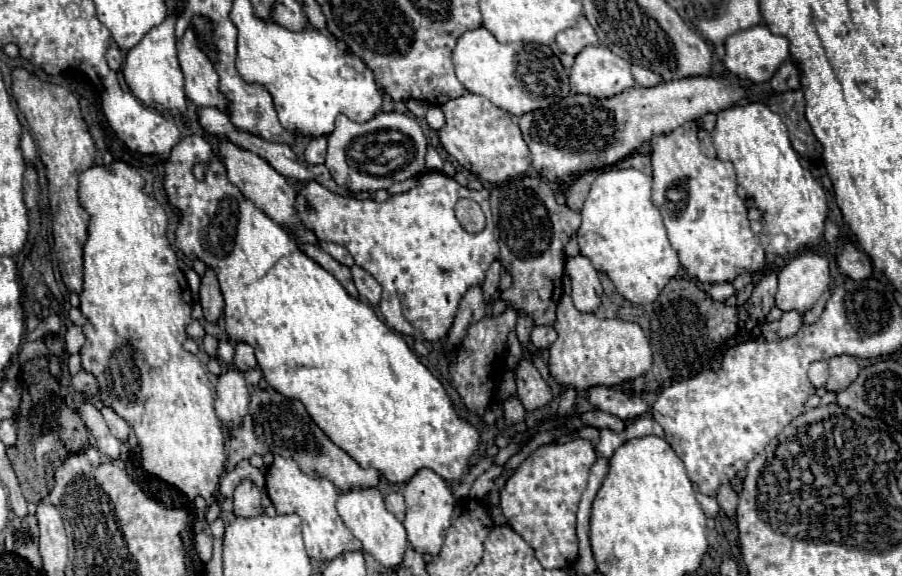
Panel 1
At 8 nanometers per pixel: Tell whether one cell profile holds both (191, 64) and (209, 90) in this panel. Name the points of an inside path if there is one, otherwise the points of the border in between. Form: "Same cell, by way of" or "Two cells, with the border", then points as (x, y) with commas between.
Same cell, by way of (208, 79)

